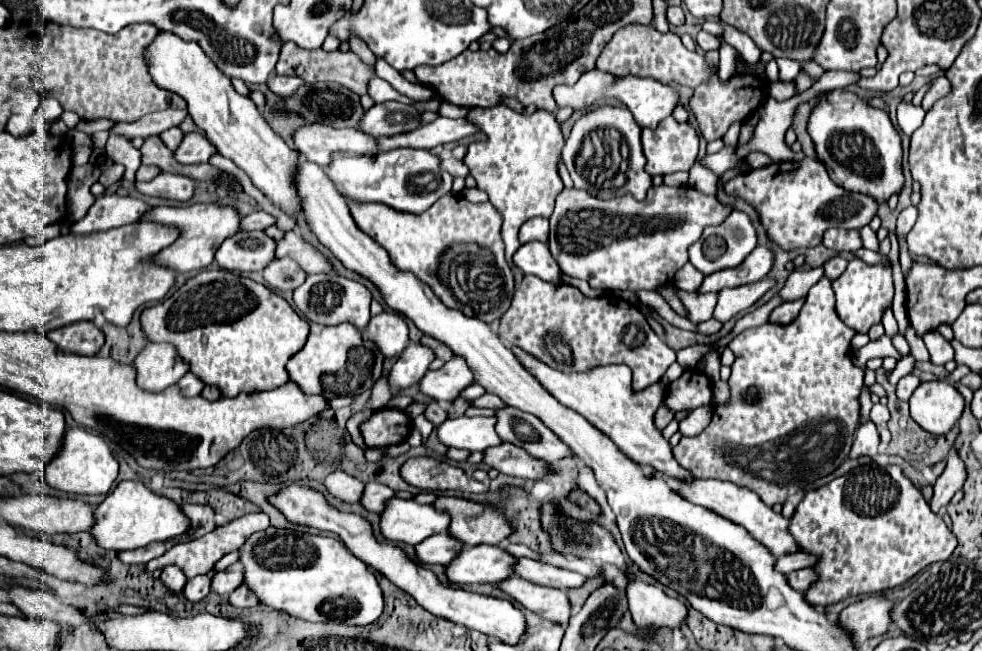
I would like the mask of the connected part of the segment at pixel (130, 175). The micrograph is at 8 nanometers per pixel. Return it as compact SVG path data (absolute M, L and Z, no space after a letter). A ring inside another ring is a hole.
M119 134L109 136L107 146L105 146L105 152L107 152L107 156L113 162L125 166L125 180L133 182L135 180L135 172L141 166L141 152L137 148L133 148L131 140L129 138L123 138Z

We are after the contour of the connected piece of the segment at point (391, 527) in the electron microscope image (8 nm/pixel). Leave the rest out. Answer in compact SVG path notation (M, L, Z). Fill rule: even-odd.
M403 498L391 500L391 504L387 504L387 512L381 514L381 534L391 542L413 546L433 534L445 532L449 524L449 512Z

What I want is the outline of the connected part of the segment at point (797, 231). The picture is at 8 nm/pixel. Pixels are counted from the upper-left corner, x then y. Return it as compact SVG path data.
M803 158L801 166L795 162L779 162L761 170L739 174L725 184L729 194L745 198L761 216L771 240L783 250L807 248L821 244L827 228L863 228L879 210L875 198L859 192L849 192L827 176L825 166L815 158Z

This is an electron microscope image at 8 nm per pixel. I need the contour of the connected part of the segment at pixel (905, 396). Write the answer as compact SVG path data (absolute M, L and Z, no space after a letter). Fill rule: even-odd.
M909 374L909 376L901 378L899 384L897 384L897 396L899 396L901 400L909 400L911 394L915 392L915 388L917 388L919 384L921 384L921 380L919 380L915 374Z

